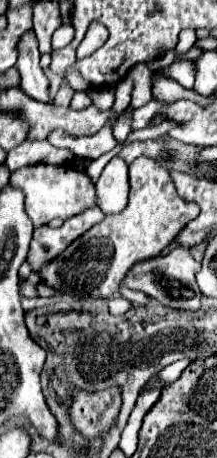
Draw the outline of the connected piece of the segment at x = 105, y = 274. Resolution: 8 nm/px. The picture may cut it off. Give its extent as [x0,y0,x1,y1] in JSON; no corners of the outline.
[40,157,198,299]

